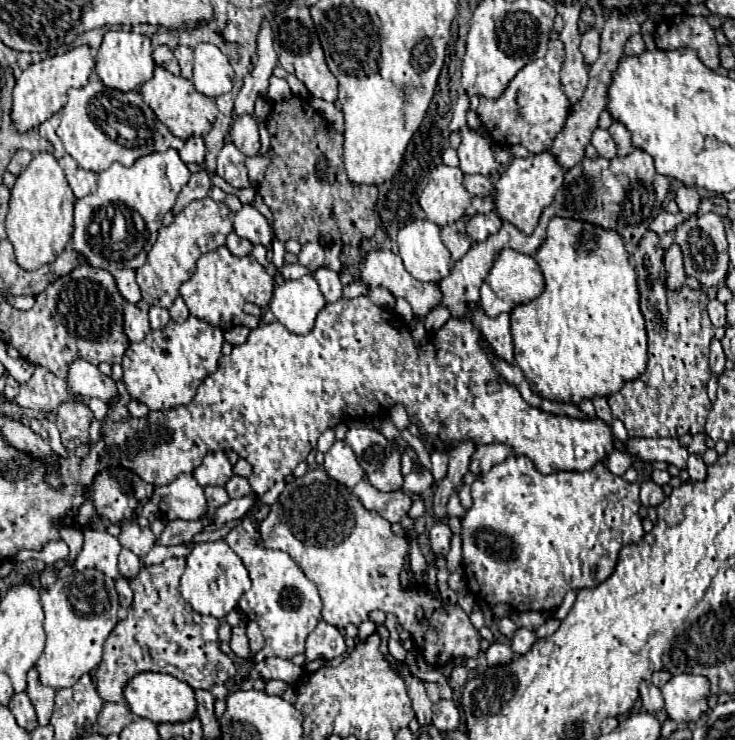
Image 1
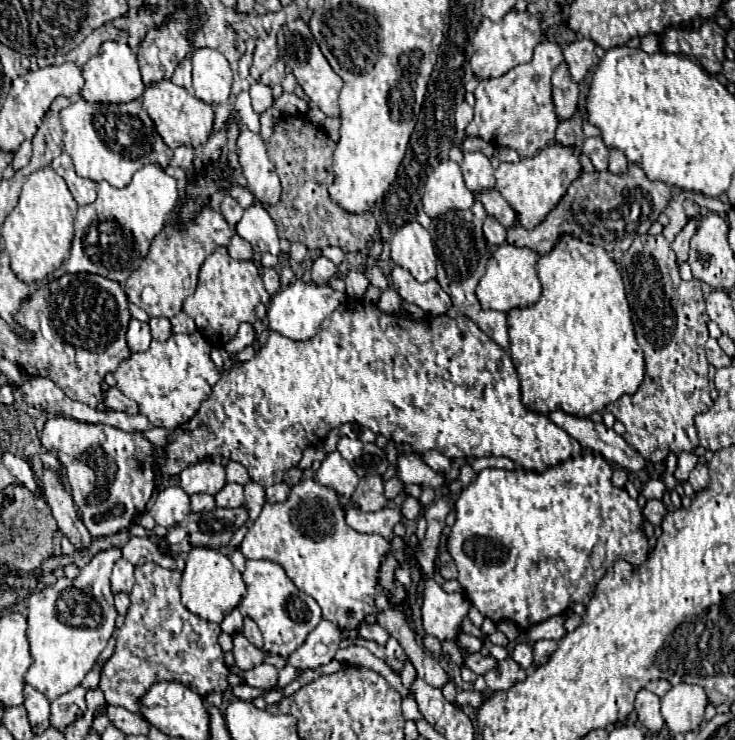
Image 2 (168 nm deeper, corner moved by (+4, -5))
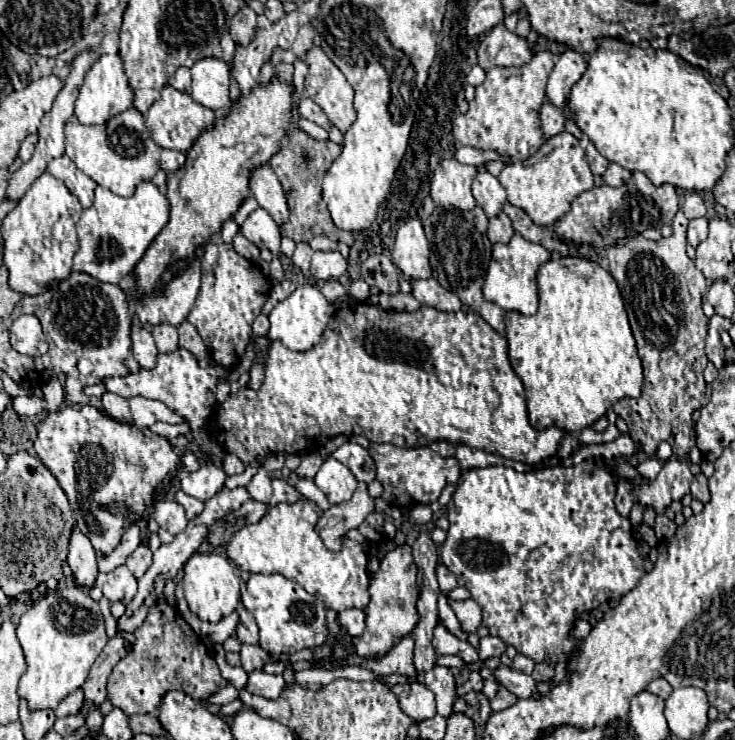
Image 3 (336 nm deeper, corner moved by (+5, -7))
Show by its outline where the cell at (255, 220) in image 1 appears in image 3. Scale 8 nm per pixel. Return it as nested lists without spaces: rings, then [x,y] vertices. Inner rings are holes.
[[[255,209],[241,225],[241,233],[259,249],[269,249],[273,255],[279,253],[279,227],[265,209]]]

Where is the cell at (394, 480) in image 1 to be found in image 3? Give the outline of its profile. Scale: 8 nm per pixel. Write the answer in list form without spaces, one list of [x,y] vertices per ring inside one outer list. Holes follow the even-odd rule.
[[[359,483],[357,491],[347,503],[331,505],[329,511],[321,513],[317,531],[323,537],[325,545],[333,551],[341,549],[341,537],[349,529],[357,529],[363,519],[375,511],[375,499],[367,493],[367,485]]]

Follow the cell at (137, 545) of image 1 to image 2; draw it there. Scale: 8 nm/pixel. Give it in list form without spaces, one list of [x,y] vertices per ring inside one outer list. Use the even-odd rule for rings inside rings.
[[[132,537],[122,547],[122,557],[132,565],[144,565],[148,561],[158,563],[166,569],[176,569],[176,561],[172,557],[164,557],[158,553],[158,547],[148,537]]]

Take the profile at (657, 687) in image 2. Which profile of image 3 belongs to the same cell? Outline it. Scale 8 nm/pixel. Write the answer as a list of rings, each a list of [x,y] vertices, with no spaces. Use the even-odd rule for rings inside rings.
[[[653,679],[653,681],[649,683],[647,691],[653,693],[653,695],[657,695],[657,697],[661,697],[661,699],[667,699],[673,689],[671,689],[671,685],[669,685],[665,679]]]

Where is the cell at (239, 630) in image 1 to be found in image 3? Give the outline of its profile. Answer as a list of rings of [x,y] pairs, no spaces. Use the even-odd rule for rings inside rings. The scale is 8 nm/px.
[[[241,645],[241,667],[251,673],[253,669],[263,669],[267,663],[273,663],[273,657],[259,645]]]

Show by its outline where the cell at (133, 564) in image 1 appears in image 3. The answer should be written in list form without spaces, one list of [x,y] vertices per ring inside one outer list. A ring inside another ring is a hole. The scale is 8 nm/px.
[[[125,565],[113,569],[111,573],[99,573],[95,585],[103,591],[103,597],[107,597],[111,603],[113,601],[129,603],[137,593],[137,579]]]

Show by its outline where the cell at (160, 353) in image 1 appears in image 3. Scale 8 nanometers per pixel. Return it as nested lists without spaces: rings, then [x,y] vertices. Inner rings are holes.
[[[179,347],[171,353],[159,353],[157,355],[157,365],[153,369],[139,369],[135,373],[127,373],[121,377],[111,377],[105,379],[107,391],[121,395],[125,399],[129,397],[145,397],[145,399],[155,399],[165,403],[171,411],[175,411],[179,417],[185,419],[185,423],[191,427],[191,431],[199,429],[205,425],[207,417],[213,413],[215,407],[215,391],[217,391],[217,381],[227,375],[229,369],[215,365],[215,367],[201,367],[197,357],[189,353],[187,349]]]

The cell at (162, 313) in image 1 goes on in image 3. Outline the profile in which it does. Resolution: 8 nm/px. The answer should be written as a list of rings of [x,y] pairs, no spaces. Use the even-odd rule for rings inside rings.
[[[167,323],[155,325],[153,337],[155,337],[159,353],[169,353],[169,351],[175,351],[179,347],[177,345],[177,329],[173,325],[167,325]]]

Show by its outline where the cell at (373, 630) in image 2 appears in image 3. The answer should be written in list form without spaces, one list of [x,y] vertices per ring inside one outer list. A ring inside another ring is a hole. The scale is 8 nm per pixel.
[[[361,609],[343,611],[339,615],[339,623],[347,629],[347,633],[351,633],[353,637],[359,637],[365,631],[365,611],[361,611]]]

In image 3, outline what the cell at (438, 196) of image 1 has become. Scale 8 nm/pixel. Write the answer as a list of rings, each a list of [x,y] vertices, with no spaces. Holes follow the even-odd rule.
[[[445,159],[433,173],[431,199],[437,207],[455,207],[471,211],[475,199],[471,195],[471,183],[477,175],[477,167],[463,165],[457,159]]]

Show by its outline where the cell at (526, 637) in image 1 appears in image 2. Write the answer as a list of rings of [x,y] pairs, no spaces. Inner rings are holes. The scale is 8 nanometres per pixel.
[[[518,643],[512,651],[512,659],[518,663],[520,669],[530,669],[532,667],[532,647],[526,643]]]

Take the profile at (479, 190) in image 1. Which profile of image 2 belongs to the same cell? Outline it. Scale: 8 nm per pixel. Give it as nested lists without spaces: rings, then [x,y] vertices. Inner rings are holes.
[[[484,191],[484,193],[478,193],[476,199],[482,201],[486,213],[492,215],[492,217],[496,217],[506,229],[518,225],[518,219],[516,219],[514,209],[504,201],[504,197],[502,197],[498,191]]]

